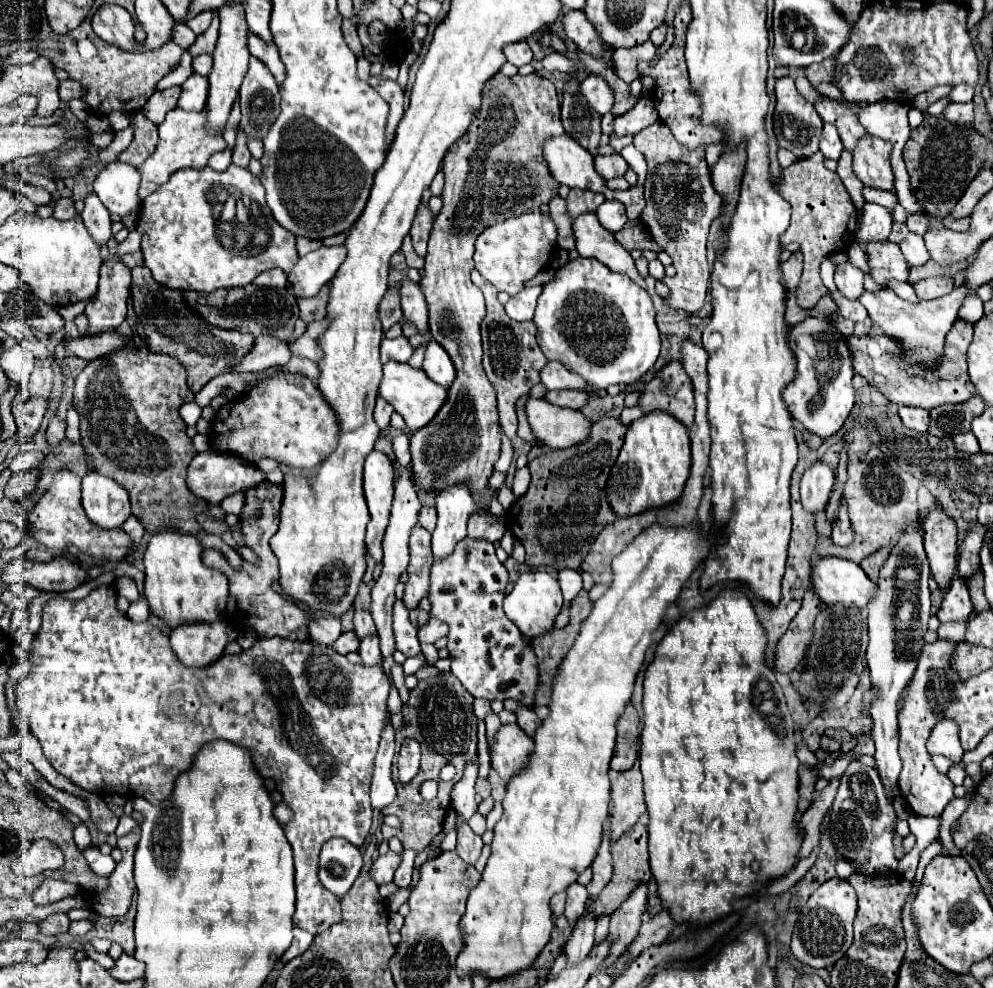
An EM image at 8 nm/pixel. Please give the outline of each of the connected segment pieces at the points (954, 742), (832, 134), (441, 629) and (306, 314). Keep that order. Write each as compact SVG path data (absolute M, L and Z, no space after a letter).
M948 717L938 719L938 723L934 725L934 729L928 737L926 749L930 755L944 755L954 763L960 763L964 749L958 739L958 723Z
M824 123L824 131L822 131L822 139L820 139L820 151L824 153L824 157L838 161L842 149L844 149L844 145L842 145L842 141L838 137L836 127Z
M430 615L428 625L424 625L424 627L418 631L418 639L420 639L420 641L434 643L437 639L446 637L448 635L448 631L448 625L444 625L442 621L436 621L436 619Z
M330 281L318 291L318 295L314 297L300 297L298 299L298 307L300 307L300 317L306 323L312 323L314 319L322 319L326 315L326 303L328 303L328 287Z

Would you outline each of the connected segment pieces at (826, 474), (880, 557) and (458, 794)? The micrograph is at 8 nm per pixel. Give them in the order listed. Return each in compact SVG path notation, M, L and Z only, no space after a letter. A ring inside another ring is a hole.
M814 463L810 469L806 469L800 483L804 511L814 515L818 511L826 511L832 487L834 487L834 471L828 465Z
M884 547L884 549L878 549L878 551L874 551L874 553L870 553L868 557L864 557L864 559L862 559L860 567L866 571L866 575L870 577L870 581L874 581L874 583L876 583L878 569L880 569L880 565L886 561L888 553L890 553L890 549L888 549L888 547Z
M474 755L466 763L462 779L452 789L452 803L454 803L456 813L462 815L462 821L468 821L478 809L478 805L474 801L474 783L476 783L476 779L478 779L478 755Z

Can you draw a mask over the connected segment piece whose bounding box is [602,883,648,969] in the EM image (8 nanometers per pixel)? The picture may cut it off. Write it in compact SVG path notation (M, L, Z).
M640 883L630 893L630 897L620 905L620 909L616 909L612 913L612 919L610 919L610 935L614 937L612 957L608 957L608 961L604 961L602 969L610 967L626 951L626 947L634 941L634 937L638 935L638 929L644 921L646 907L648 907L648 883Z

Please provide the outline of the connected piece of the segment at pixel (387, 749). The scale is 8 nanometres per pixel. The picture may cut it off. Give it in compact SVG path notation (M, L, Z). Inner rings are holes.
M390 717L380 735L380 747L376 753L376 769L372 777L372 807L382 809L396 799L396 785L392 781L392 757L394 757L394 727Z

